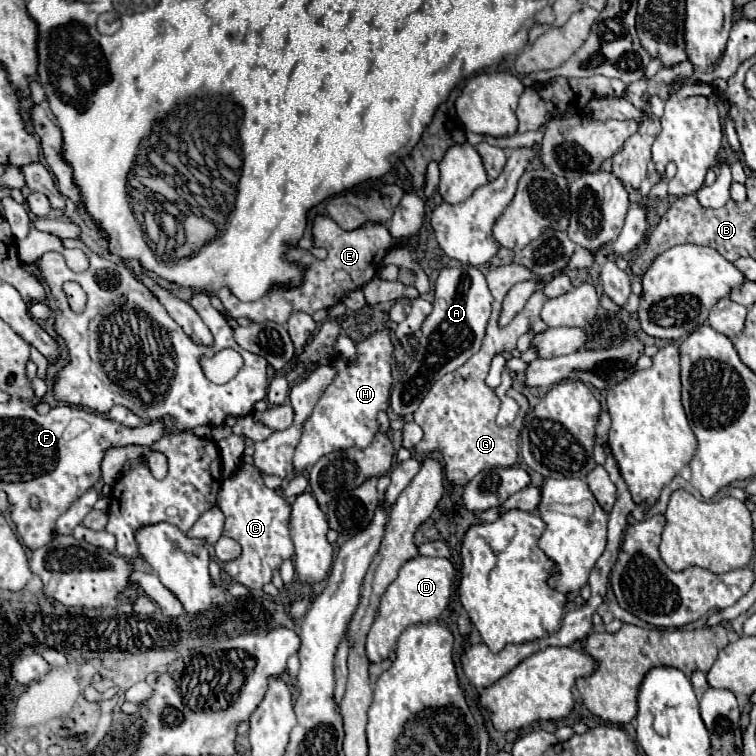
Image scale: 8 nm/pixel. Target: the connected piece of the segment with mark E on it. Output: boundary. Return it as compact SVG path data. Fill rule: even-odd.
M317 215L313 219L313 247L327 249L327 259L317 259L311 251L303 251L301 247L285 247L285 259L289 263L295 263L303 269L303 281L299 287L271 287L261 299L257 301L241 301L237 299L229 289L219 289L217 297L221 299L223 307L231 313L231 317L247 317L251 321L273 321L279 325L285 325L291 311L307 311L309 315L319 309L329 309L337 305L343 297L343 293L363 287L367 281L371 281L377 273L379 263L385 259L385 255L397 247L397 245L417 245L419 235L409 235L403 239L395 239L385 223L365 221L361 227L353 231L341 229L331 217Z

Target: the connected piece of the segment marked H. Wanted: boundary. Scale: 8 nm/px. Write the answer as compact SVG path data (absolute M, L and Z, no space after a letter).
M387 331L375 333L363 339L357 345L357 363L335 359L333 365L337 369L337 377L321 395L319 403L315 405L313 413L305 419L301 429L301 441L295 449L295 471L307 469L321 455L333 453L337 449L353 447L367 447L373 435L379 431L377 413L385 411L389 405L389 389L391 389L391 335Z

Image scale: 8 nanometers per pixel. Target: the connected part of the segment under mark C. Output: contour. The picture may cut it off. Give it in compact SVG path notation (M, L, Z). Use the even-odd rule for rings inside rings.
M243 463L236 473L223 479L217 505L225 513L223 535L235 539L241 545L241 555L225 561L223 571L227 573L227 577L245 585L247 589L261 589L271 581L271 571L285 559L291 559L295 555L293 541L289 537L291 505L277 491L269 489L263 483L259 471L247 463Z

